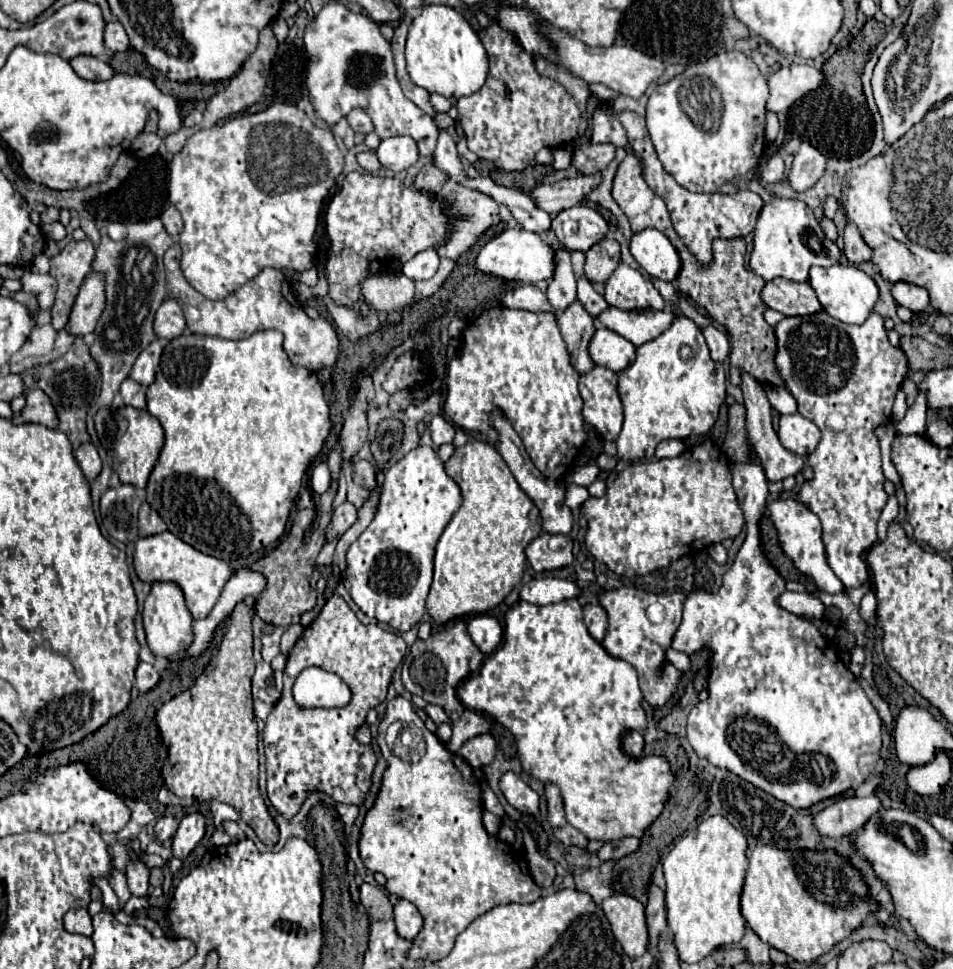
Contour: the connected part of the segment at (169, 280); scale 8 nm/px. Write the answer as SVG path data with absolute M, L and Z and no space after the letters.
M172 245L164 255L164 267L166 267L166 289L168 297L176 299L180 307L184 309L184 317L188 323L188 329L192 333L202 335L216 335L224 339L246 339L256 331L264 329L278 329L284 333L284 351L288 353L290 361L294 365L302 365L310 371L320 371L322 367L334 365L338 357L338 337L332 325L324 319L310 319L302 305L296 301L296 297L290 291L290 285L284 279L284 273L278 269L264 269L254 279L250 279L242 289L228 295L226 299L212 301L206 299L202 293L198 293L182 275L180 269L180 247Z

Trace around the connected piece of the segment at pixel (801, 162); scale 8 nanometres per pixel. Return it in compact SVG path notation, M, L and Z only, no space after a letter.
M802 143L788 173L788 181L792 189L798 193L810 189L822 177L824 167L826 167L826 157L810 143Z

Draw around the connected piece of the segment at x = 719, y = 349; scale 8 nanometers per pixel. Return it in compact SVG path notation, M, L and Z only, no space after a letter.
M708 325L702 329L704 337L706 337L706 343L710 347L710 353L712 353L712 359L722 363L726 359L726 355L730 353L730 343L728 343L728 337L724 333L720 333L716 327Z

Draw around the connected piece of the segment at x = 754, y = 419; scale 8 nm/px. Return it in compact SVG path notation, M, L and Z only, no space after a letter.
M744 373L740 387L742 387L742 393L744 393L744 405L746 405L746 411L748 411L748 415L746 415L748 437L750 437L750 443L752 443L752 447L754 447L756 457L760 457L760 463L762 463L762 469L764 469L768 481L782 481L782 479L788 477L788 475L796 475L796 473L802 469L804 461L802 461L800 455L790 453L790 451L780 443L778 433L776 433L774 427L772 427L772 415L770 415L772 407L770 407L770 401L768 401L768 397L766 397L762 385L760 385L758 381L754 381L748 373Z

